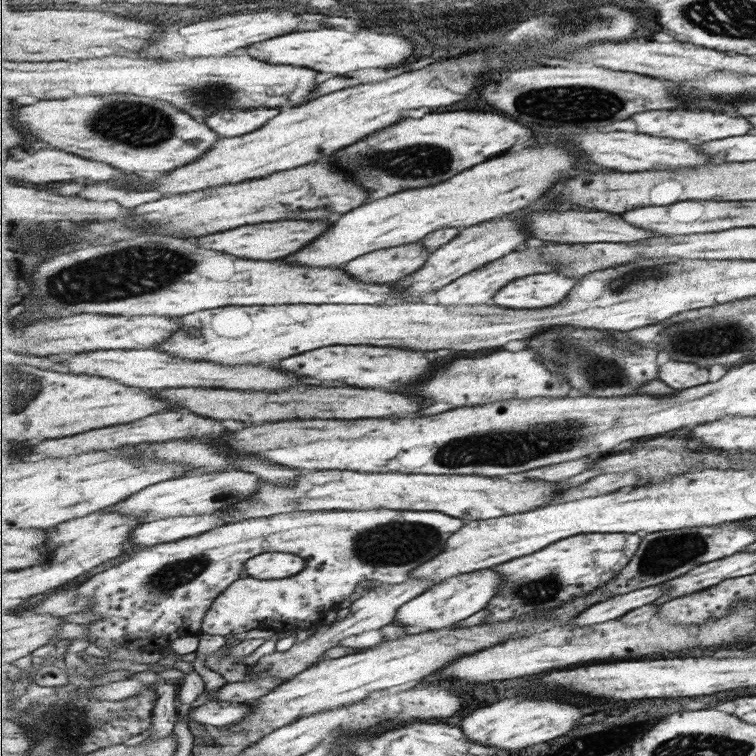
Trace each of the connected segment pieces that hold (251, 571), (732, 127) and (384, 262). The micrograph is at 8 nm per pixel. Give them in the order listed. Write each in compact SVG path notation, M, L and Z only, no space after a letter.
M275 552L251 557L245 566L249 577L275 580L302 574L307 569L307 561L298 554Z
M653 110L647 114L639 114L639 118L631 118L637 122L639 132L653 134L653 136L667 136L667 138L679 138L679 140L721 140L731 136L743 136L751 134L755 128L746 117L733 117L717 112L691 112L691 110Z
M423 241L375 250L343 265L343 269L367 283L392 283L403 280L425 266L432 252Z

